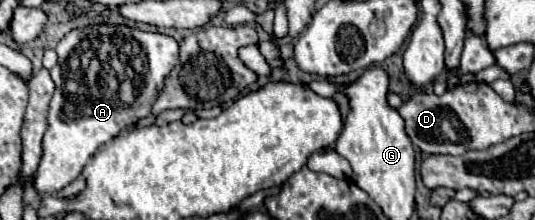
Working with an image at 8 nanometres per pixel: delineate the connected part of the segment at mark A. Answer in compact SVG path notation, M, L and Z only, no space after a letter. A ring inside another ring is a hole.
M92 25L74 29L58 43L56 53L58 63L50 69L56 89L48 109L48 129L42 137L42 159L32 181L32 187L40 197L52 197L68 187L74 179L78 179L84 165L96 153L96 145L100 147L108 143L122 129L150 115L152 103L158 97L158 89L162 87L166 73L170 73L178 63L178 43L172 37L146 33L124 25Z

